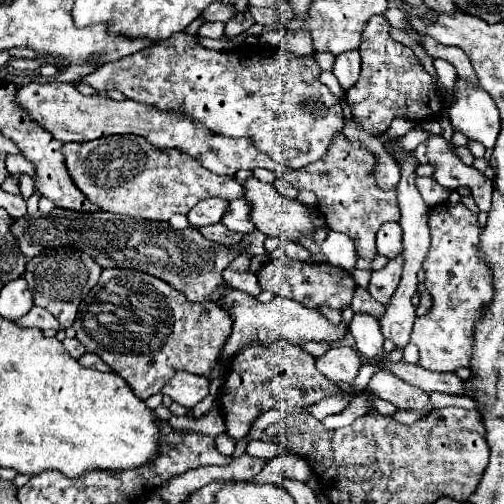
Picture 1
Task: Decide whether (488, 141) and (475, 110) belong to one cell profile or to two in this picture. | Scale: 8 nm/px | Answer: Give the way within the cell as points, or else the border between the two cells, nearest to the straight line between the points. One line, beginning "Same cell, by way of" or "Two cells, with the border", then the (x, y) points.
Same cell, by way of (481, 126)

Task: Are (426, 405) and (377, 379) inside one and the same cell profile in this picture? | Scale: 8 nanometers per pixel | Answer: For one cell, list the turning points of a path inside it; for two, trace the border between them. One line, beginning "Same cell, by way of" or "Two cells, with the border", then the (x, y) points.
Same cell, by way of (401, 389)

